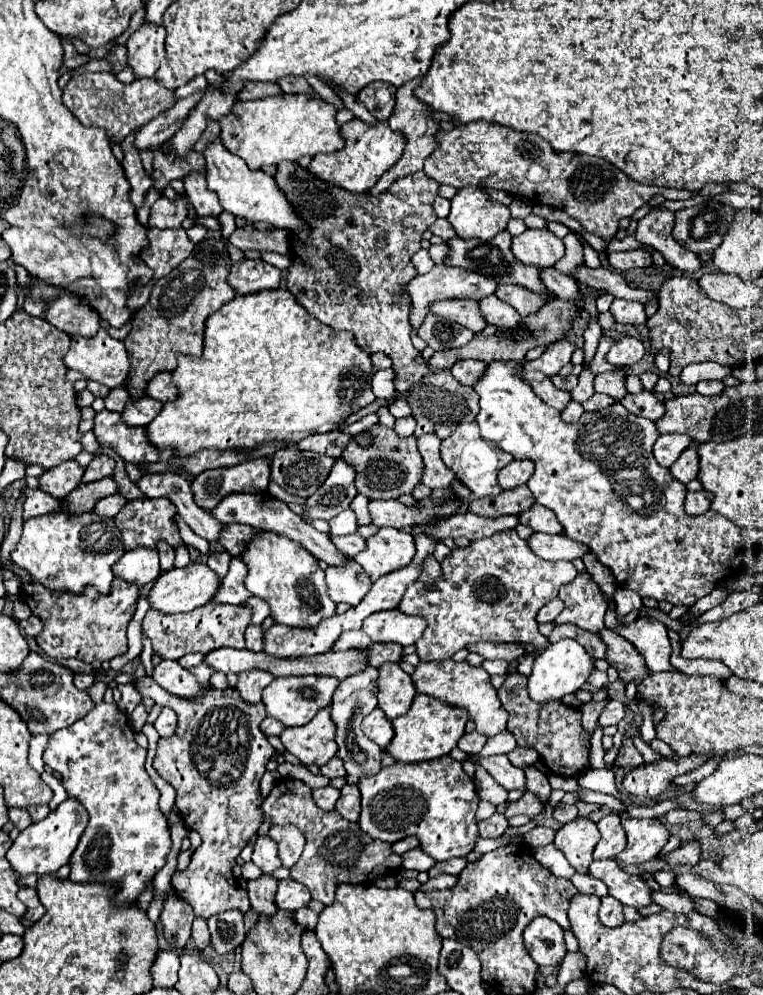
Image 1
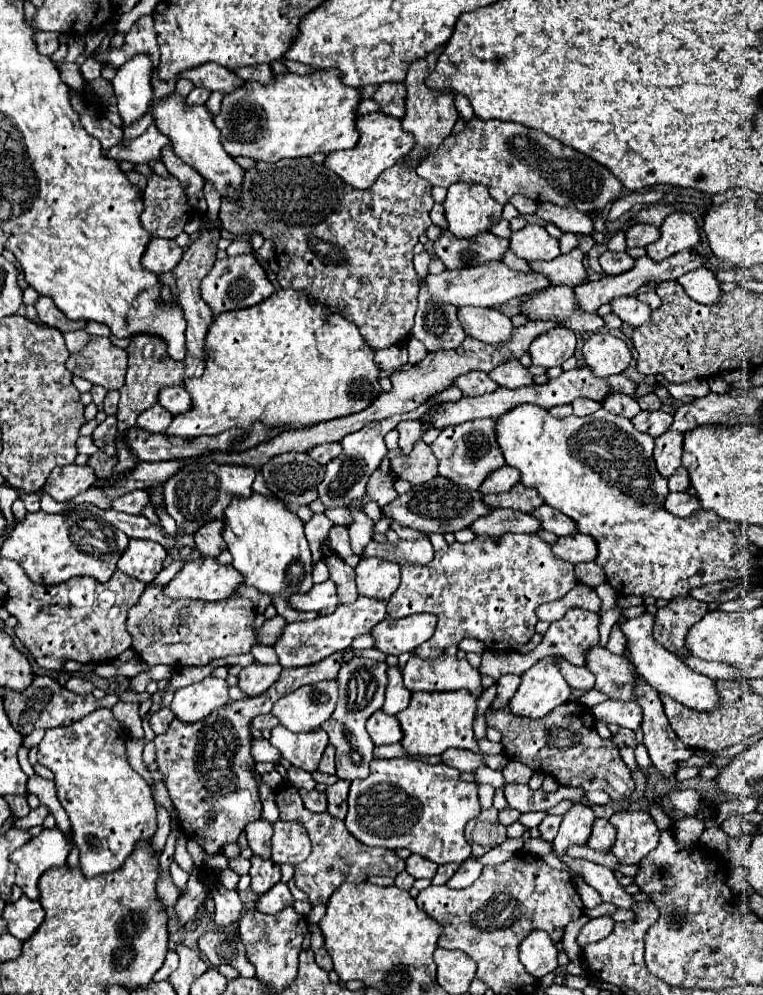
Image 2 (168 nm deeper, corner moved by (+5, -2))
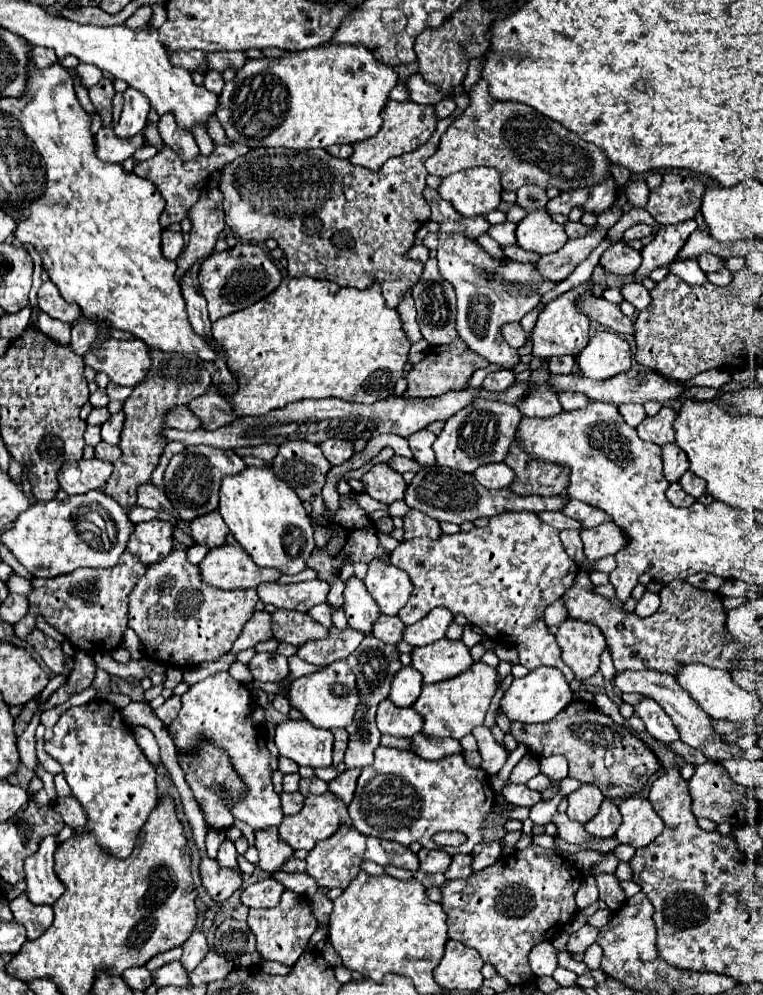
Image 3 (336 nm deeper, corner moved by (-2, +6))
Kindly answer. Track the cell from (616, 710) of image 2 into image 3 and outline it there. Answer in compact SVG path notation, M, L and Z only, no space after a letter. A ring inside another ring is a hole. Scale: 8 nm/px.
M642 698L640 702L636 702L634 714L644 722L648 734L654 736L656 740L662 740L664 744L680 740L678 730L674 728L670 716L652 698Z

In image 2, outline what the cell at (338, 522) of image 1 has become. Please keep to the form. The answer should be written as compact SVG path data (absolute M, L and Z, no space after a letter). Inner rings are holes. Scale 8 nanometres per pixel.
M335 526L335 528L329 532L327 540L329 540L331 546L337 550L337 554L339 554L341 558L345 558L345 562L347 562L349 566L353 566L353 568L357 566L359 556L355 556L355 554L351 552L351 548L349 548L349 534L347 534L347 528L345 528L345 526Z

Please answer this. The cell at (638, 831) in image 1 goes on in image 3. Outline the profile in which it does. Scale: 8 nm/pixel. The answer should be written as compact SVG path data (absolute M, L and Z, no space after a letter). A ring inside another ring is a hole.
M632 796L620 802L620 814L622 824L616 832L616 840L620 844L630 844L632 848L644 848L648 846L662 830L664 822L654 812L650 800Z

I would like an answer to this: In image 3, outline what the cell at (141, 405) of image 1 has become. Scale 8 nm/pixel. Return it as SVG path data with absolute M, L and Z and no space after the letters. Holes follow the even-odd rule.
M176 406L166 412L166 426L178 430L196 430L200 428L200 420L186 406Z

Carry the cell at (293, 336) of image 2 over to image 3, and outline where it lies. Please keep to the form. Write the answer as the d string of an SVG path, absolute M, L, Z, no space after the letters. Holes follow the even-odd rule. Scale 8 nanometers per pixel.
M286 276L272 296L252 304L252 308L244 308L244 312L234 312L224 320L216 320L212 324L212 334L216 342L222 344L226 364L238 382L238 390L224 396L232 404L236 416L262 416L304 398L334 396L346 402L364 404L384 400L394 394L396 380L404 376L404 364L410 350L398 312L386 308L378 284L358 290L316 278Z

